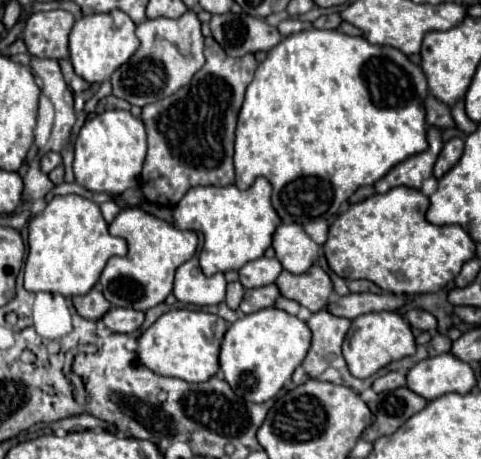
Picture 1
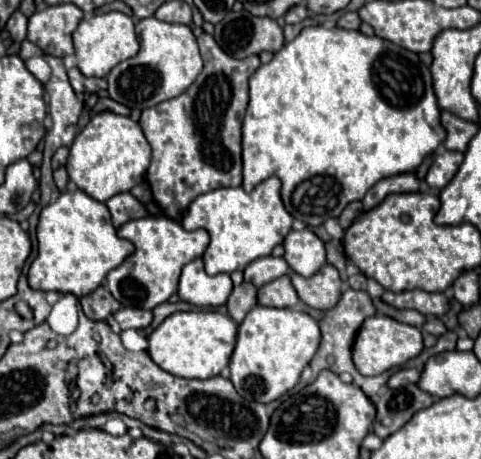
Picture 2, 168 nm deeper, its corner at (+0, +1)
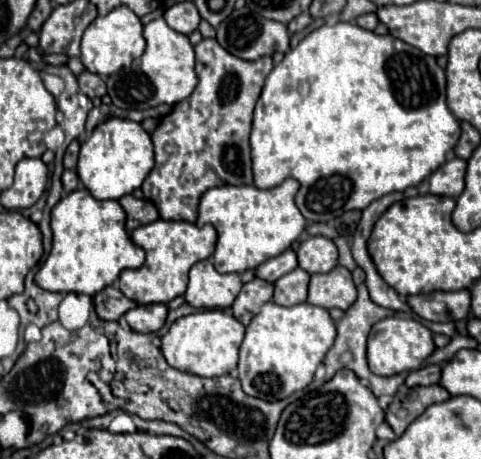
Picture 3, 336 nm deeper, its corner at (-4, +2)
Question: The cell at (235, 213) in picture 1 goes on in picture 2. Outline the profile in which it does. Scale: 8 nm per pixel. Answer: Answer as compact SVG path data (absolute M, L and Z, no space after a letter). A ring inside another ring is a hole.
M270 177L262 181L252 195L246 193L242 187L220 187L210 193L198 195L184 219L184 229L206 229L210 233L210 245L204 253L204 265L208 275L218 273L232 273L236 269L244 269L258 257L266 257L272 253L276 245L284 241L288 231L292 229L294 217L284 209L280 199L280 179Z

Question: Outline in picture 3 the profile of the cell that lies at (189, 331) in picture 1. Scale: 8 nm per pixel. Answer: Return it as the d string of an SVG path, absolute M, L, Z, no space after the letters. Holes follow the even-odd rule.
M230 308L207 309L178 318L162 336L160 350L172 368L204 378L216 378L236 368L242 338L244 326L234 318Z

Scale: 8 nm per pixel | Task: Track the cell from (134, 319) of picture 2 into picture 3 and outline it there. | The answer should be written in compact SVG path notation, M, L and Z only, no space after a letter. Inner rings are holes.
M146 304L146 306L136 306L134 310L128 310L124 318L132 330L146 334L146 332L158 332L164 326L166 312L168 308L164 304Z

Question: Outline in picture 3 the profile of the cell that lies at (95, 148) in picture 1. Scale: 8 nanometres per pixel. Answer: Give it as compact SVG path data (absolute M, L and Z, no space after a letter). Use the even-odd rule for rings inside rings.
M108 118L98 124L94 132L80 144L80 156L76 172L82 184L98 200L118 200L120 196L132 194L142 186L148 172L154 168L154 148L150 134L132 120Z

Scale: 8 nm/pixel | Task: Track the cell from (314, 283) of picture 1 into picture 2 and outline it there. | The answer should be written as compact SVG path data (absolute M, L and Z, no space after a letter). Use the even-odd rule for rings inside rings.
M328 263L322 267L322 271L318 271L312 277L302 277L298 273L292 273L290 279L300 301L304 301L308 307L328 311L336 307L336 303L340 301L342 281L338 269Z

